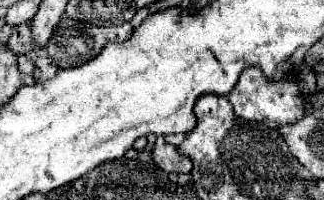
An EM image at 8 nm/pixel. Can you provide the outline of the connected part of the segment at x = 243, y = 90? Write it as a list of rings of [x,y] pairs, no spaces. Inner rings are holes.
[[[249,67],[241,73],[235,89],[229,95],[229,103],[233,107],[233,113],[245,121],[257,121],[265,123],[273,129],[279,129],[281,125],[293,125],[305,115],[305,99],[301,97],[301,91],[297,87],[297,81],[293,75],[285,75],[281,81],[269,81],[259,67]]]

